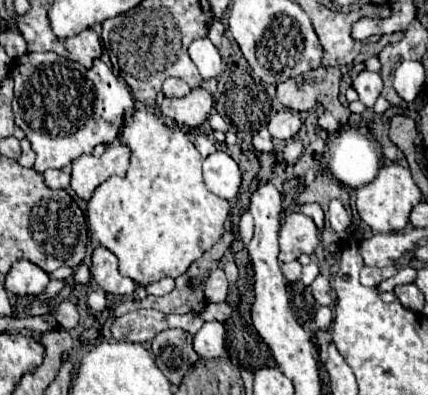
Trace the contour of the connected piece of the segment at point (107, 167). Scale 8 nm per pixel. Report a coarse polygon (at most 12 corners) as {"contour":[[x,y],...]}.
{"contour":[[107,146],[73,162],[71,188],[83,200],[111,176],[125,176],[131,150]]}

